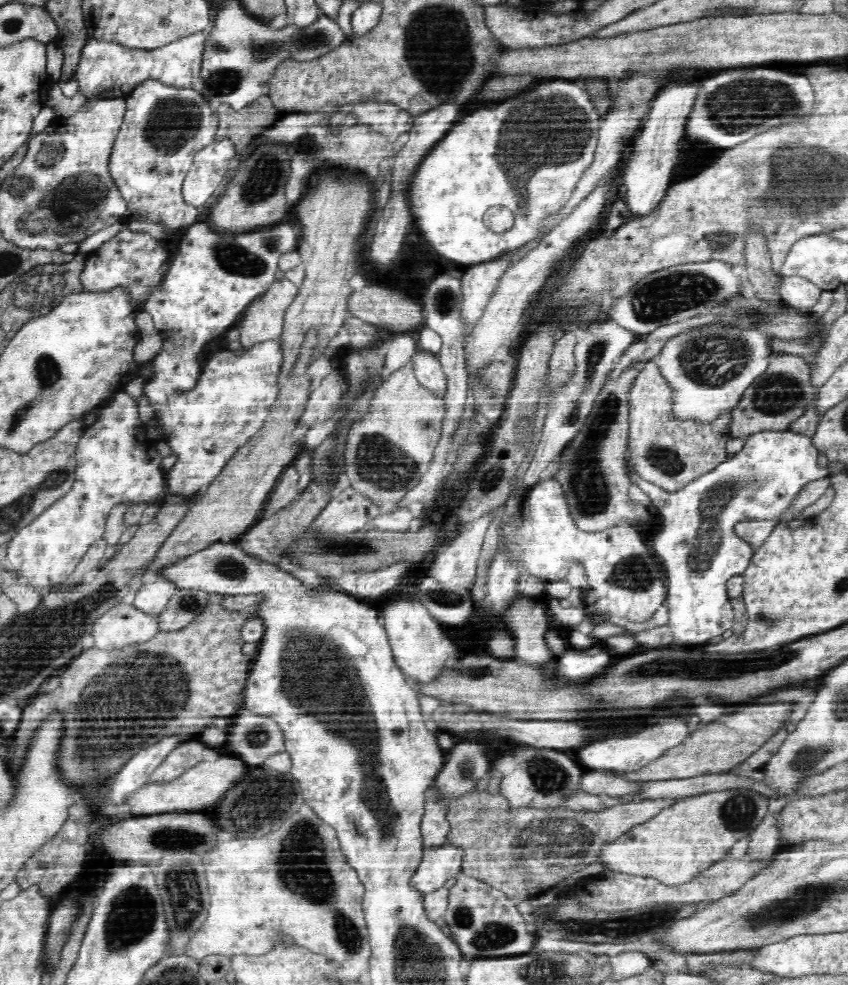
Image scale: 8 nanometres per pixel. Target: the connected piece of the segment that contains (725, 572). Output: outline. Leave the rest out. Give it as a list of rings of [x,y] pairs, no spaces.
[[[763,431],[747,436],[744,448],[728,457],[710,472],[702,473],[696,480],[690,481],[676,492],[664,491],[663,488],[640,478],[630,465],[628,456],[628,475],[632,484],[638,485],[664,518],[660,526],[662,532],[652,540],[652,550],[662,562],[663,574],[666,574],[666,600],[669,609],[669,622],[672,634],[678,642],[698,644],[708,642],[716,636],[728,632],[733,625],[734,611],[728,598],[726,583],[732,576],[743,574],[753,558],[752,548],[744,539],[738,538],[734,527],[746,520],[776,521],[792,506],[794,498],[808,484],[820,479],[828,479],[831,472],[827,467],[818,466],[818,449],[809,436],[790,431]]]

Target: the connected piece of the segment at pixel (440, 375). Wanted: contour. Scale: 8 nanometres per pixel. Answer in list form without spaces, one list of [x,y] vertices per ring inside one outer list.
[[[421,350],[414,359],[413,373],[418,382],[435,396],[444,398],[448,392],[448,382],[439,358],[434,353]]]

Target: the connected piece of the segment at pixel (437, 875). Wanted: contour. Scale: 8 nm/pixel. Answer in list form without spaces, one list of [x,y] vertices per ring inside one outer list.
[[[446,843],[437,847],[423,847],[421,864],[411,881],[411,886],[423,896],[444,887],[447,880],[456,878],[463,868],[463,852]]]

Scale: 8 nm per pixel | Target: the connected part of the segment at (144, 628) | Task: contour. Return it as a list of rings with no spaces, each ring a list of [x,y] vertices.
[[[118,602],[94,622],[94,646],[102,650],[148,641],[160,631],[158,620],[135,606]]]

